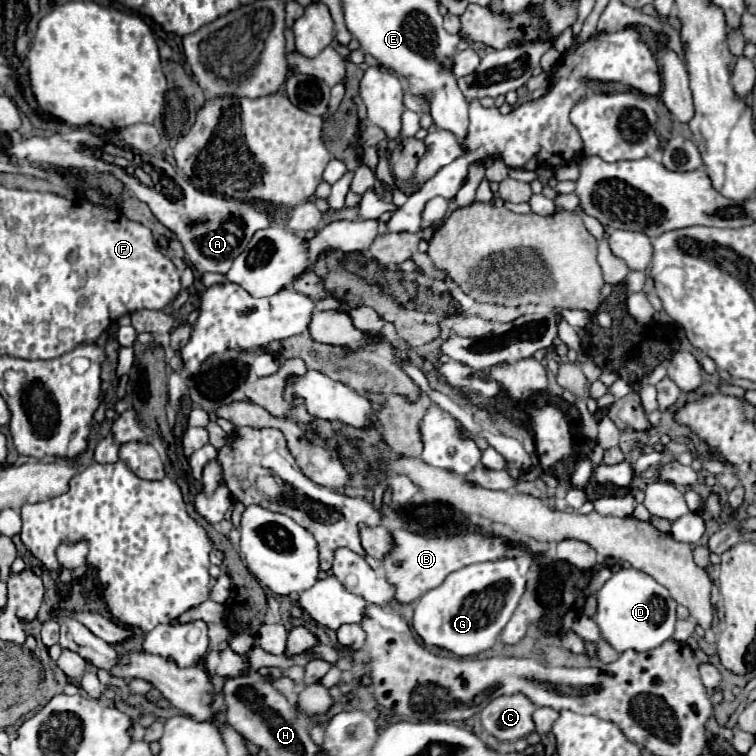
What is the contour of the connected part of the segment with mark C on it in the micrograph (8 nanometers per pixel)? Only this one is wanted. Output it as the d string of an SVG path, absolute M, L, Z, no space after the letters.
M524 694L498 696L480 712L480 722L500 742L516 742L534 732L534 710L536 704Z

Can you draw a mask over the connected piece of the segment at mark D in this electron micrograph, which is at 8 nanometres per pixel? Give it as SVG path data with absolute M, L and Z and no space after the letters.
M622 568L612 574L612 578L596 594L596 600L598 614L592 620L598 624L602 638L620 654L626 650L648 652L670 640L674 634L676 602L662 584L636 568Z

